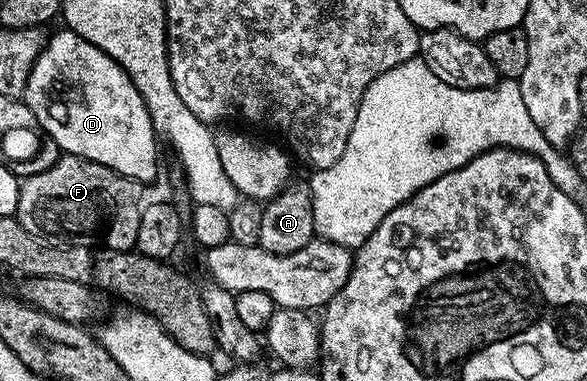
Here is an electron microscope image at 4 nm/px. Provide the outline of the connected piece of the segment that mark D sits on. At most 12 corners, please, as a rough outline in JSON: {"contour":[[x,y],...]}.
{"contour":[[66,27],[23,100],[61,150],[130,182],[157,177],[149,110],[128,76],[85,89],[98,49]]}

